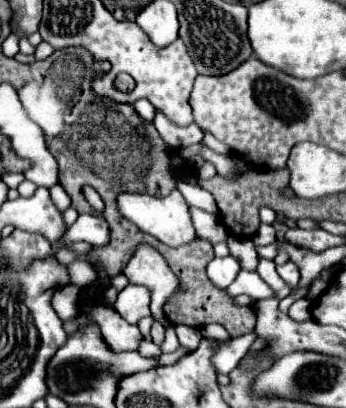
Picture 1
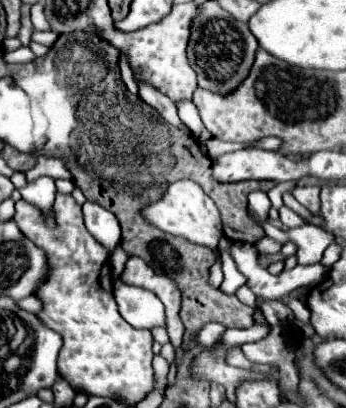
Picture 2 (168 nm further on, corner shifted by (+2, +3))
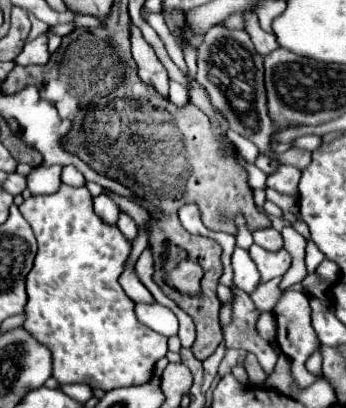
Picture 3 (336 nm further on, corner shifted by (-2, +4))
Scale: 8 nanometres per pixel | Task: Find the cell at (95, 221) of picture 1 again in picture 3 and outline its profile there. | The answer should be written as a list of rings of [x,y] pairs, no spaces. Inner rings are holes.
[[[101,193],[99,197],[93,199],[93,205],[95,205],[95,213],[107,221],[107,223],[117,223],[117,217],[119,217],[119,207],[115,205],[115,201],[107,195],[107,193]]]

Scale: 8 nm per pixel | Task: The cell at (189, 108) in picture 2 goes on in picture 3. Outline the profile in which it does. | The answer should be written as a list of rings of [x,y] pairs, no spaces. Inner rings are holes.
[[[169,81],[169,99],[177,105],[183,105],[183,103],[189,103],[189,97],[187,97],[187,89],[183,85],[179,85],[177,81]]]

